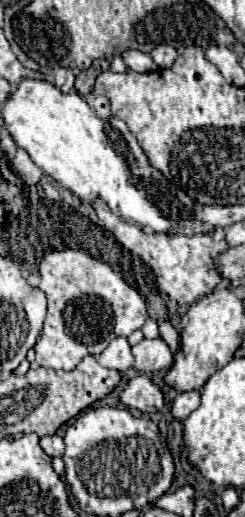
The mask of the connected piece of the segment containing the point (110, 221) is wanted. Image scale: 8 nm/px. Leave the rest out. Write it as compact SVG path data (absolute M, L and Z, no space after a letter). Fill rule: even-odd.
M102 198L94 200L94 210L98 218L104 222L108 230L116 236L116 240L128 248L132 254L140 256L156 274L158 290L166 294L170 300L176 300L178 304L192 304L198 302L202 296L210 294L222 280L218 268L216 268L216 256L228 250L228 244L224 240L224 230L212 230L210 234L146 234L142 228L132 226L128 222L122 222L104 202Z

